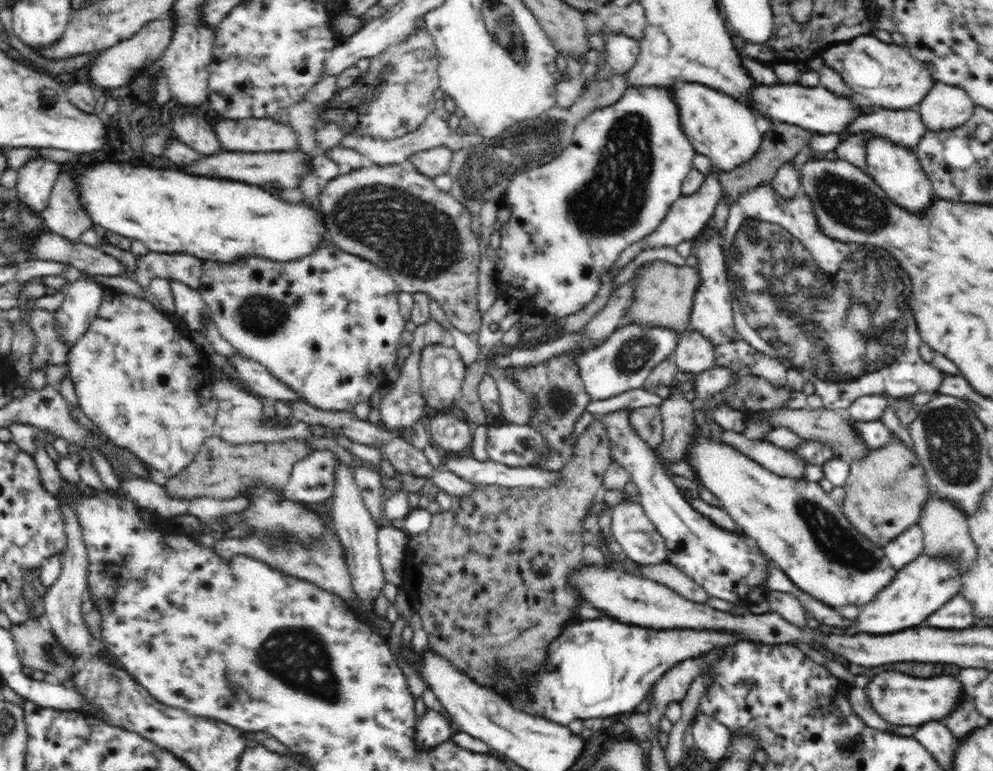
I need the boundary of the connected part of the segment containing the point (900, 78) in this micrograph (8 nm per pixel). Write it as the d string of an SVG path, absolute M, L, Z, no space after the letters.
M872 33L836 42L822 52L821 58L826 66L840 73L844 82L854 92L866 96L876 109L916 108L935 82L925 65L910 56L904 46L880 41Z

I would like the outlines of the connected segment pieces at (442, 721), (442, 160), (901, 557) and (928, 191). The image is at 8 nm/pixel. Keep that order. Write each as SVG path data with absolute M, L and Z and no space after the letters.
M436 707L420 716L415 730L415 744L422 749L434 748L453 734L450 718L445 718Z
M437 146L430 150L420 150L408 156L408 164L428 178L447 174L455 153L446 146Z
M919 523L911 525L894 540L883 546L886 558L895 569L914 562L923 552L923 532Z
M872 134L866 140L866 164L865 172L898 206L906 208L908 212L924 212L932 204L935 194L914 150Z

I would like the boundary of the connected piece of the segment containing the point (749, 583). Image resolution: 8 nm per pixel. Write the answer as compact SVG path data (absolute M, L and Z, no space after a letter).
M622 409L602 416L610 443L610 456L613 462L628 470L631 481L638 487L637 501L655 529L664 537L666 561L696 581L708 596L726 602L744 603L746 594L754 586L763 586L766 590L769 558L743 532L722 529L690 505L687 495L668 477L671 474L664 468L656 450L638 437L630 425L630 413L630 409Z

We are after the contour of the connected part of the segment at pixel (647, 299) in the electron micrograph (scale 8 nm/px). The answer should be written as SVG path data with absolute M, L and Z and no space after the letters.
M658 259L644 263L637 270L634 298L630 308L626 310L624 323L632 322L647 324L654 328L668 328L678 334L686 331L692 312L694 292L700 284L698 268L686 264L677 266Z

